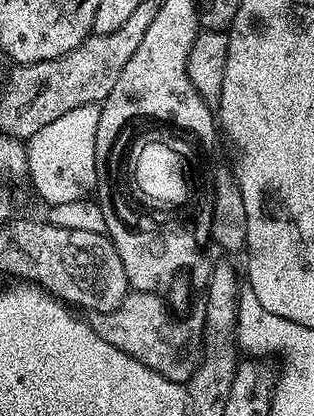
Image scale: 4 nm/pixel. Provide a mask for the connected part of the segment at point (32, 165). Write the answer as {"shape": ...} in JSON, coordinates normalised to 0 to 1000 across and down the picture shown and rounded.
{"shape":[[[296,248],[223,262],[83,337],[83,418],[99,421],[99,440],[140,478],[140,490],[197,493],[217,483],[258,483],[306,457],[309,291],[322,291],[315,260],[318,250]]]}

